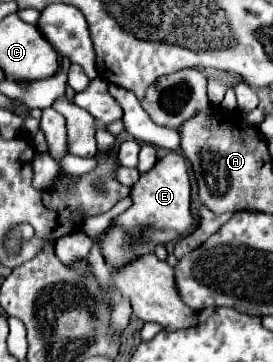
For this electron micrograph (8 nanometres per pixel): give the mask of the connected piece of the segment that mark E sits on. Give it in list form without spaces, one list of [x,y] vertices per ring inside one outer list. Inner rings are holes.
[[[171,151],[163,159],[159,159],[153,169],[139,177],[139,181],[131,189],[131,195],[133,205],[115,219],[115,225],[109,229],[109,235],[101,245],[105,261],[109,261],[113,269],[145,253],[153,253],[159,243],[167,245],[171,239],[181,237],[193,221],[189,211],[191,183],[186,158],[181,153]]]

